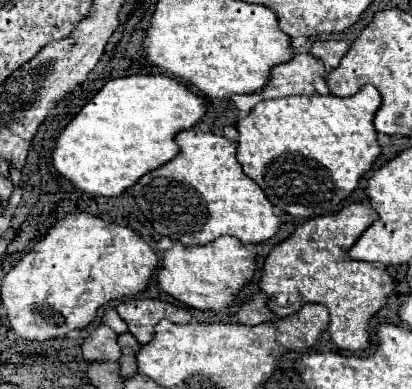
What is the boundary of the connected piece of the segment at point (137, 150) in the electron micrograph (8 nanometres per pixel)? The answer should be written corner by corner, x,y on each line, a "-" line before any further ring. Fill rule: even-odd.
133,75
113,79
63,129
53,151
53,165
85,193
119,197
141,175
171,161
179,153
175,135
195,127
205,111
205,99
175,77

